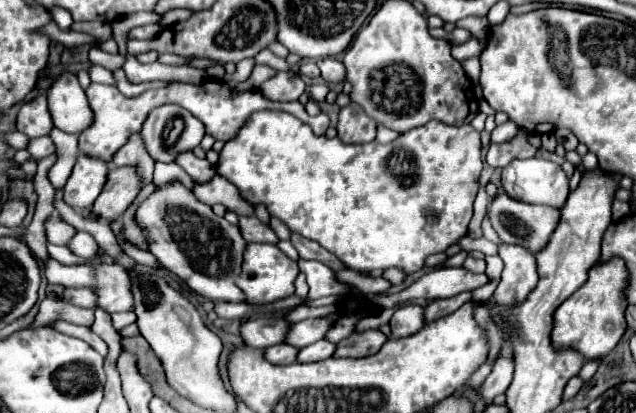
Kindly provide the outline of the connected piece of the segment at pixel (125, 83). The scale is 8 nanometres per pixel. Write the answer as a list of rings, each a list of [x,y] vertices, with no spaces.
[[[118,69],[114,71],[113,74],[117,82],[118,90],[122,94],[124,94],[126,97],[129,97],[129,98],[138,96],[142,94],[142,92],[145,92],[150,88],[168,86],[168,83],[169,83],[168,81],[152,81],[152,82],[144,82],[141,84],[132,84],[127,80],[123,69]]]

